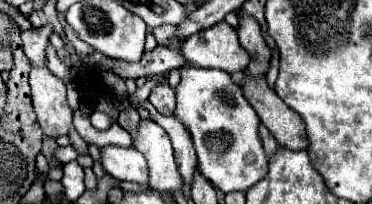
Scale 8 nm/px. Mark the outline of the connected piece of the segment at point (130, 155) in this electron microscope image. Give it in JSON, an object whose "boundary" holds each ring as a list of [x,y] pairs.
{"boundary":[[[103,147],[101,149],[103,155],[103,169],[113,175],[115,179],[121,181],[135,181],[139,185],[147,185],[149,183],[149,171],[147,171],[147,161],[145,157],[129,147]]]}

